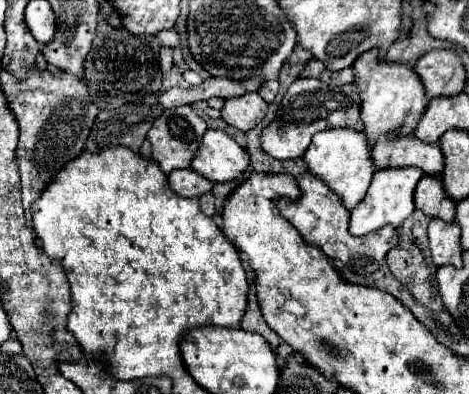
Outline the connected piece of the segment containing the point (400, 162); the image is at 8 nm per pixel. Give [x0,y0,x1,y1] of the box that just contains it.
[372,135,442,177]

